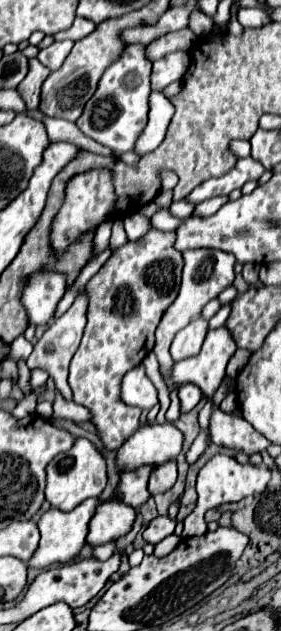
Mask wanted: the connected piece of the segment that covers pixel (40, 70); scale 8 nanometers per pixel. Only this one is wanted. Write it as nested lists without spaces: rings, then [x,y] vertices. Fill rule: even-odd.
[[[38,58],[30,60],[30,72],[22,80],[22,84],[18,86],[18,92],[20,92],[22,100],[26,102],[28,110],[38,110],[38,106],[40,106],[40,90],[42,90],[44,80],[48,78],[48,74],[50,74],[50,70],[44,64],[40,64]]]

